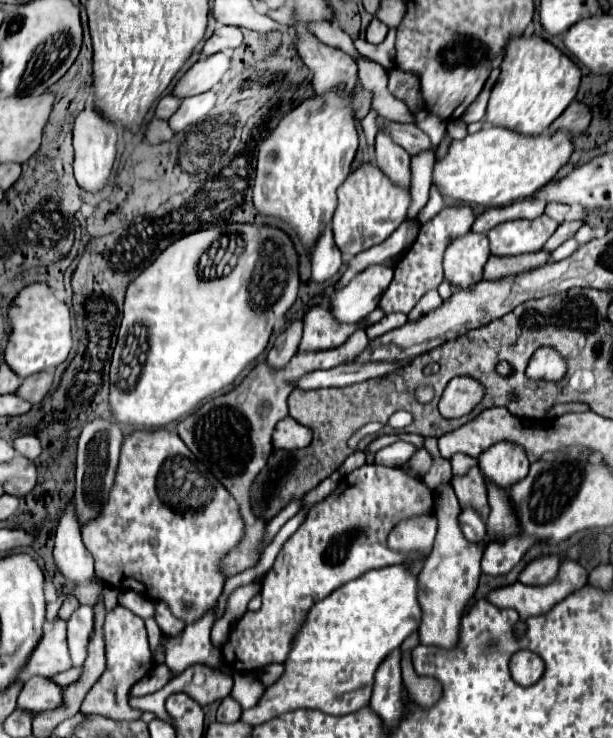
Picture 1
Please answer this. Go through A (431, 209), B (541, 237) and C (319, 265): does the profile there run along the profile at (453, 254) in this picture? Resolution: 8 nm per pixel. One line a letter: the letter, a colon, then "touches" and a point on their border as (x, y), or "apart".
A: apart
B: touches (489, 244)
C: apart

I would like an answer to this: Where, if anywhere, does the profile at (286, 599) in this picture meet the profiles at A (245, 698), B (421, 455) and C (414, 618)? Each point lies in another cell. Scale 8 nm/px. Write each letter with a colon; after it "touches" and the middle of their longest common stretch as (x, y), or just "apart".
A: touches (244, 672)
B: touches (410, 473)
C: touches (331, 593)

